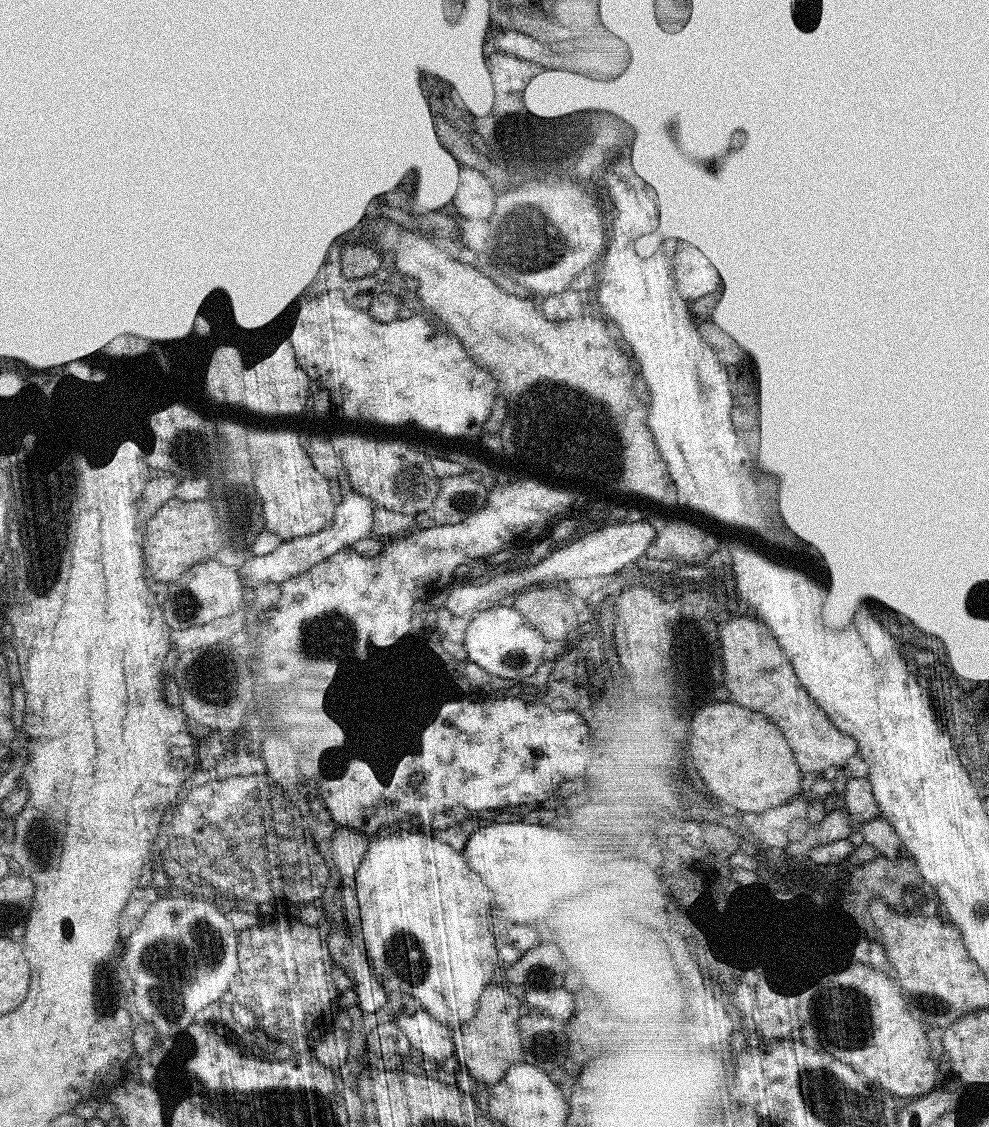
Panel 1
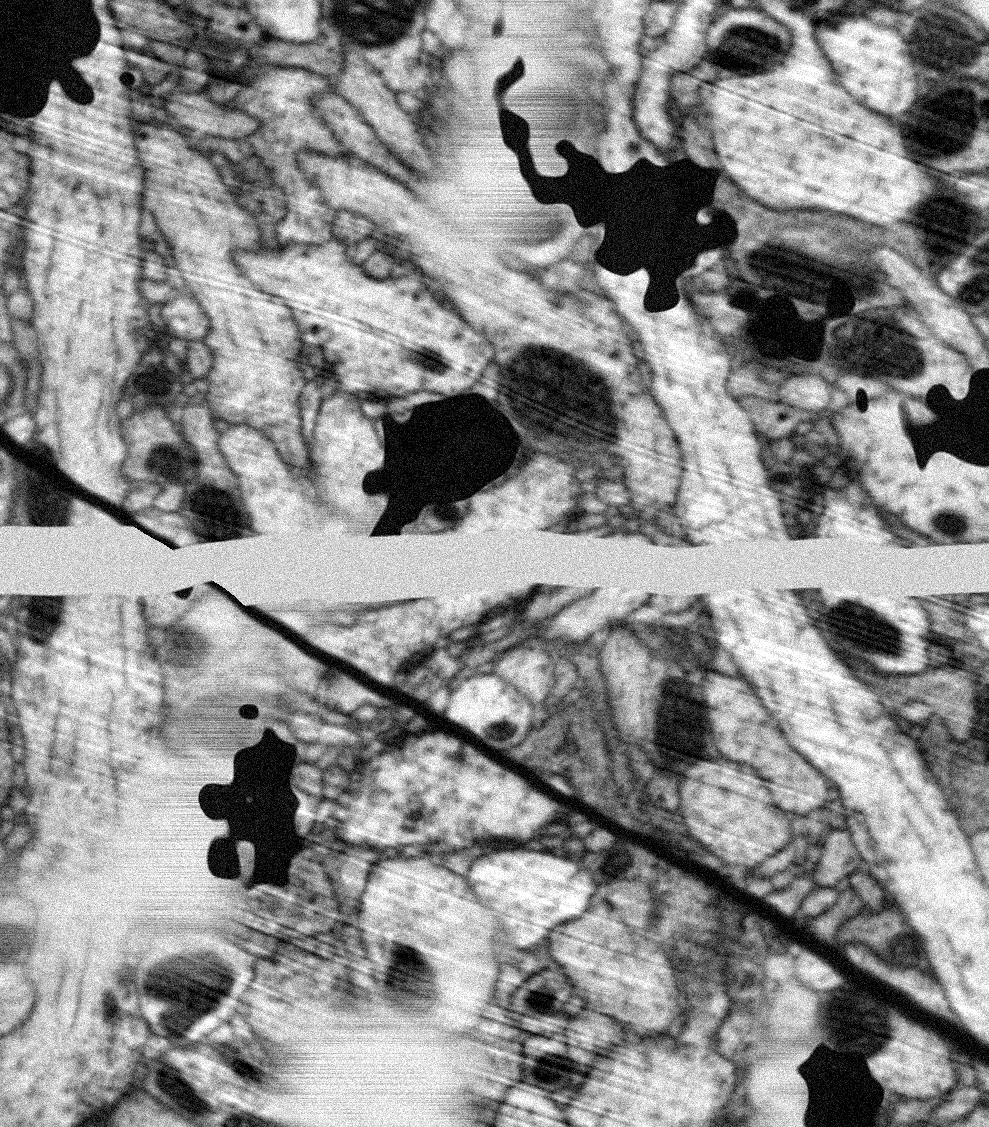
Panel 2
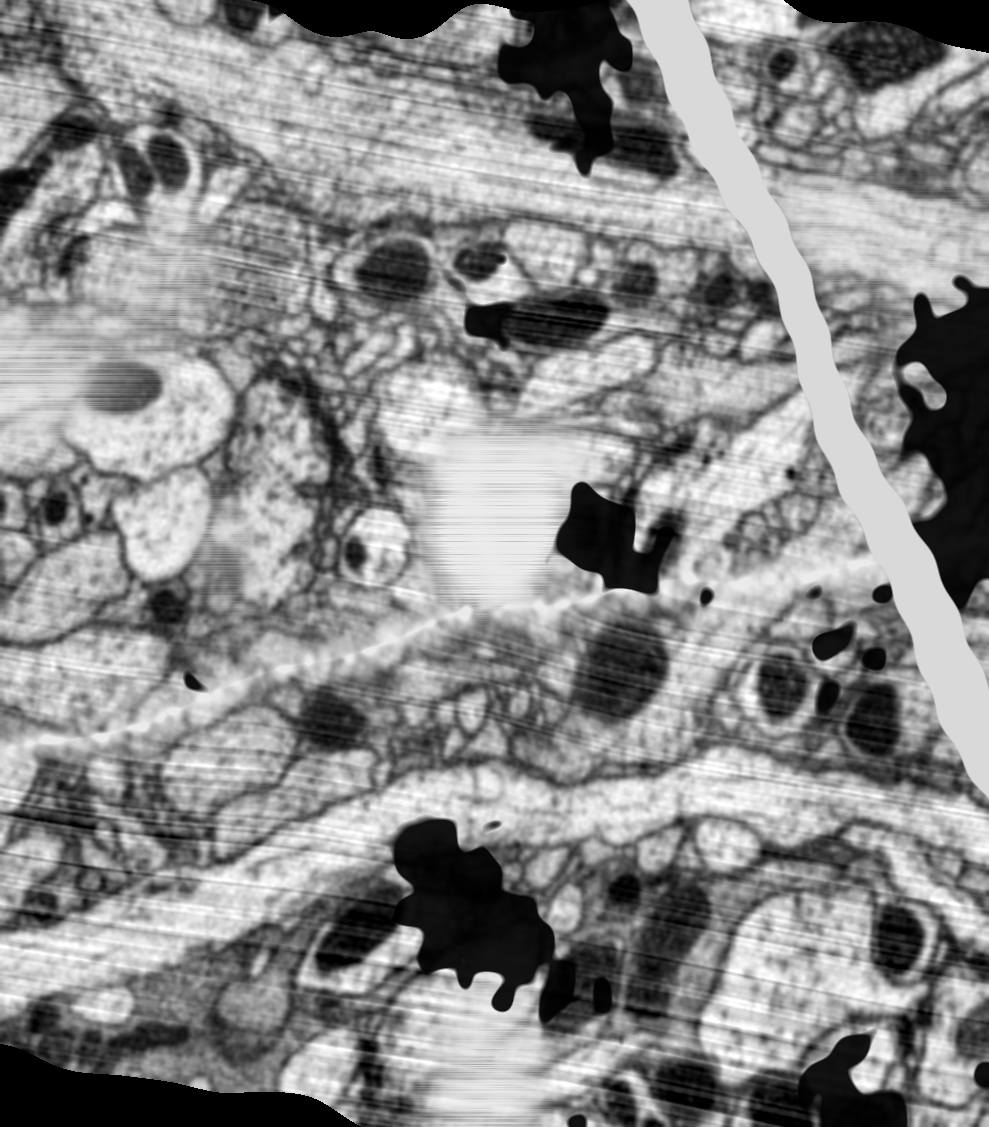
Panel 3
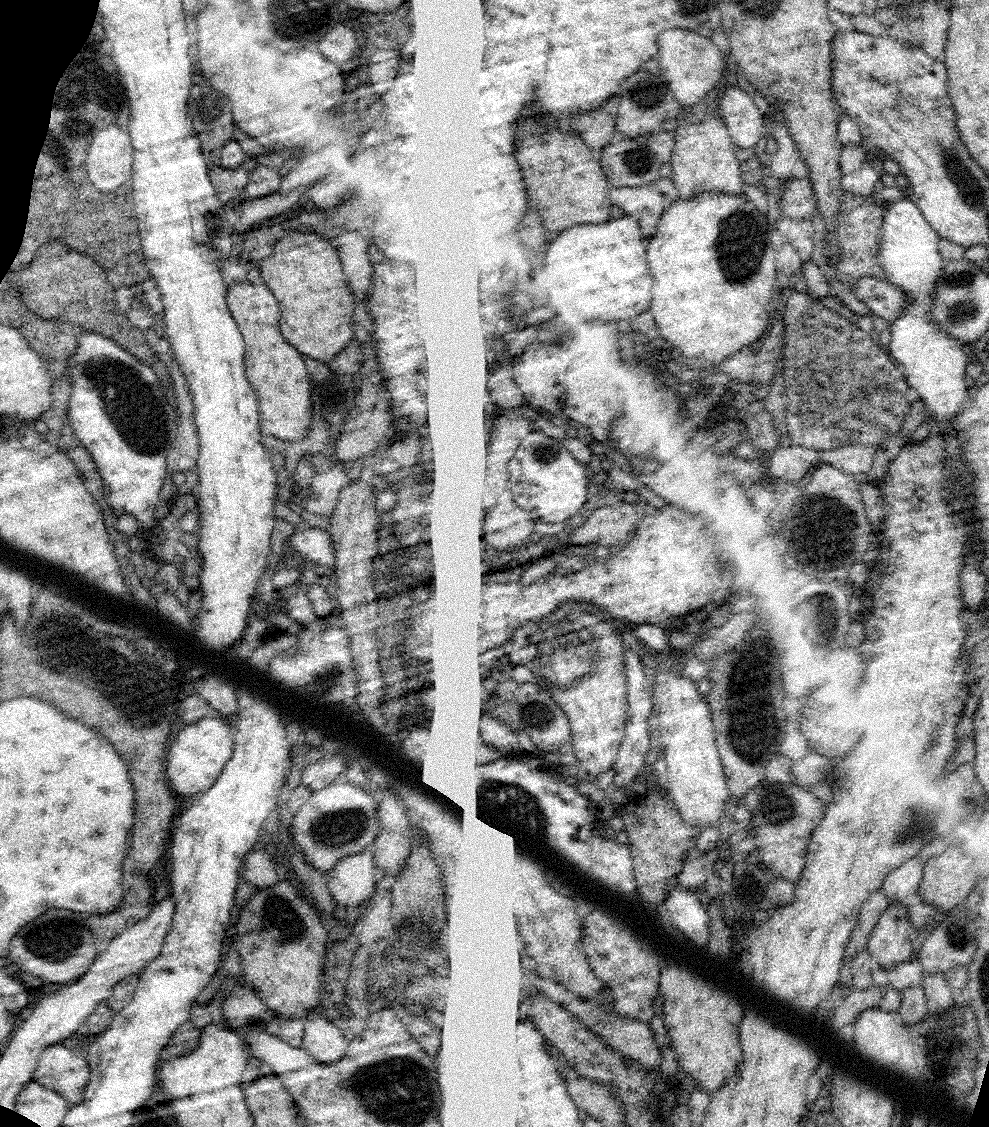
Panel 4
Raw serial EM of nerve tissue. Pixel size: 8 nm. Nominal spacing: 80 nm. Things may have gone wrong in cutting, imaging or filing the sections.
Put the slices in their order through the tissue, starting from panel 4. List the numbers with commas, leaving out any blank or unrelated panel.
4, 3, 2, 1

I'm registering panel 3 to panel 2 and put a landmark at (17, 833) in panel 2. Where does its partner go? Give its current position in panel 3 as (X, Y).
(343, 52)

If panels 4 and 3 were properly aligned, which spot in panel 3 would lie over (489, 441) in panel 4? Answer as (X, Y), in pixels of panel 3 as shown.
(347, 615)

